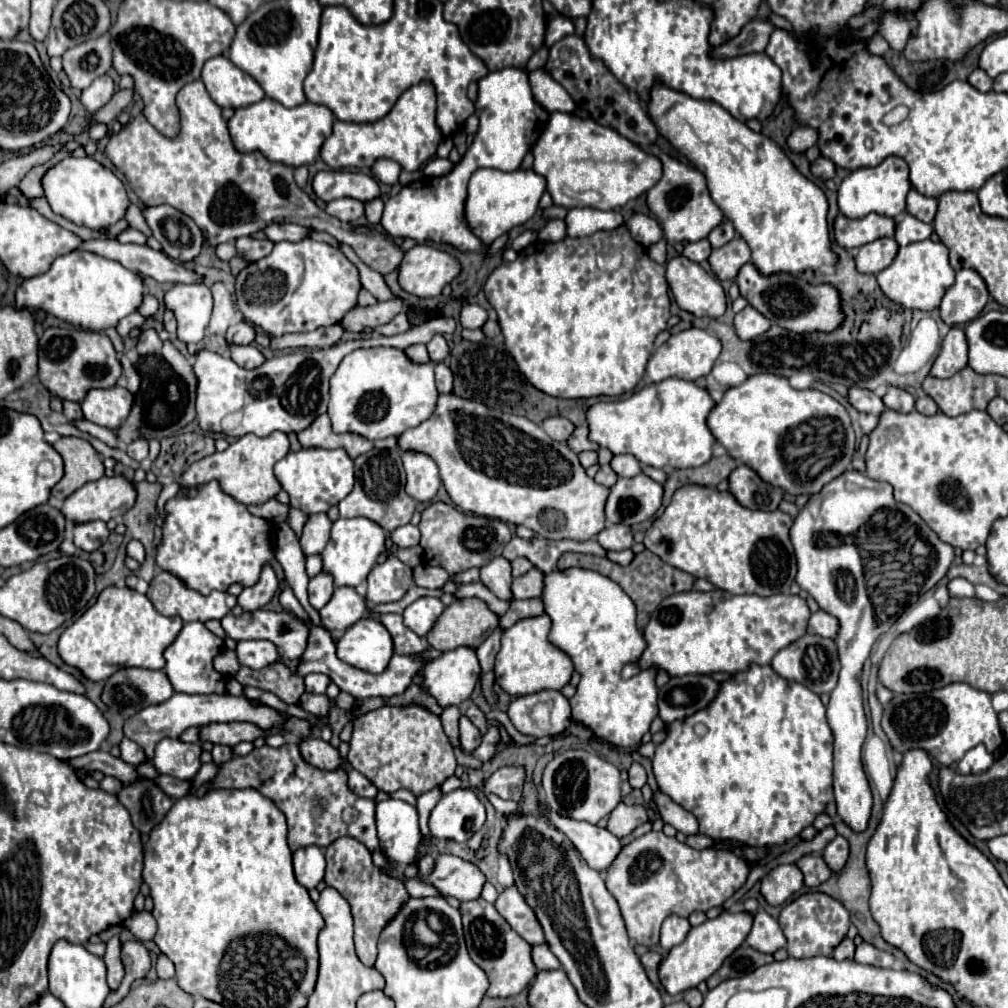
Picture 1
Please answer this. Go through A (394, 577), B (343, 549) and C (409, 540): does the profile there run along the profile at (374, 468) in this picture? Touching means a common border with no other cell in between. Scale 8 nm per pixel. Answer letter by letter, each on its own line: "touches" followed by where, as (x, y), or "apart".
A: apart
B: touches (368, 519)
C: touches (398, 526)

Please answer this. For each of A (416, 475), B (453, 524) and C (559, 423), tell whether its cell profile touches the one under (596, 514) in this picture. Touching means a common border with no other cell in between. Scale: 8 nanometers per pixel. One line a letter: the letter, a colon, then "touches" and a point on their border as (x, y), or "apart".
A: touches (432, 459)
B: touches (476, 514)
C: touches (550, 437)

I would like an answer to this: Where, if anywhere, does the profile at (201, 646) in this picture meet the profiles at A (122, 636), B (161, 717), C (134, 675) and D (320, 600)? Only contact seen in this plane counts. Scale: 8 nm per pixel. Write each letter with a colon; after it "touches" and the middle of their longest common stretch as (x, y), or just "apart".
A: touches (168, 645)
B: touches (201, 694)
C: touches (168, 680)
D: apart

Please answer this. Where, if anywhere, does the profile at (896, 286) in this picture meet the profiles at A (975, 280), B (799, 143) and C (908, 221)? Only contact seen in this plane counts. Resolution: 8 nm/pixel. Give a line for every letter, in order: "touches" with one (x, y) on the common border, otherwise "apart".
A: touches (947, 289)
B: apart
C: touches (914, 241)

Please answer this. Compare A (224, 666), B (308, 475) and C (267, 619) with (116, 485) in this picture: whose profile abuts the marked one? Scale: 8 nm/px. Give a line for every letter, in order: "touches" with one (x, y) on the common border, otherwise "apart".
A: apart
B: apart
C: apart

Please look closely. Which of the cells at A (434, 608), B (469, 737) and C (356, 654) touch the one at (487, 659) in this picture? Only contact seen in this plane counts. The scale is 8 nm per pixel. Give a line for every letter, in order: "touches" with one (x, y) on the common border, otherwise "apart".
A: apart
B: apart
C: apart

